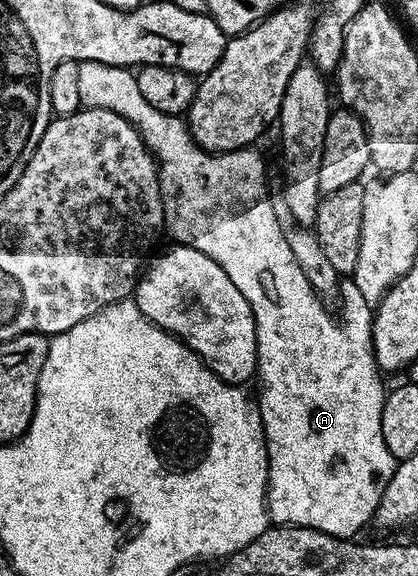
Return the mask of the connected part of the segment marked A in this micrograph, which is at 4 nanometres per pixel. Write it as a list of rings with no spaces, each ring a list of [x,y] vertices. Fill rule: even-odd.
[[[85,60],[79,65],[80,69],[75,69],[74,75],[78,78],[79,93],[81,94],[81,105],[89,108],[105,108],[114,114],[130,121],[144,140],[144,145],[149,152],[156,157],[156,163],[160,170],[160,179],[163,187],[176,188],[176,197],[165,199],[164,214],[167,223],[172,228],[173,241],[176,244],[185,244],[194,250],[202,250],[242,290],[242,298],[250,306],[254,314],[256,323],[256,367],[258,369],[258,381],[260,380],[260,396],[258,395],[258,407],[260,409],[260,424],[264,428],[264,445],[268,448],[268,518],[273,525],[278,524],[297,524],[303,528],[313,528],[322,530],[331,536],[343,536],[345,538],[359,537],[359,532],[367,524],[373,523],[376,515],[376,507],[394,474],[398,461],[386,450],[386,442],[382,442],[382,406],[386,395],[386,387],[380,379],[382,373],[376,366],[376,351],[372,349],[372,317],[374,315],[373,305],[362,298],[358,286],[350,278],[345,279],[340,285],[340,303],[344,321],[336,324],[336,320],[331,311],[324,307],[324,303],[314,294],[310,282],[306,282],[306,274],[302,274],[302,266],[294,258],[294,254],[288,245],[285,225],[280,225],[280,220],[276,217],[276,212],[272,209],[272,204],[264,200],[264,160],[255,152],[256,148],[249,146],[236,149],[233,152],[208,152],[196,144],[194,138],[188,131],[187,123],[180,116],[162,114],[162,110],[154,110],[146,98],[142,98],[142,90],[138,90],[138,82],[135,75],[128,68],[120,68],[117,64],[103,64],[97,60]]]

